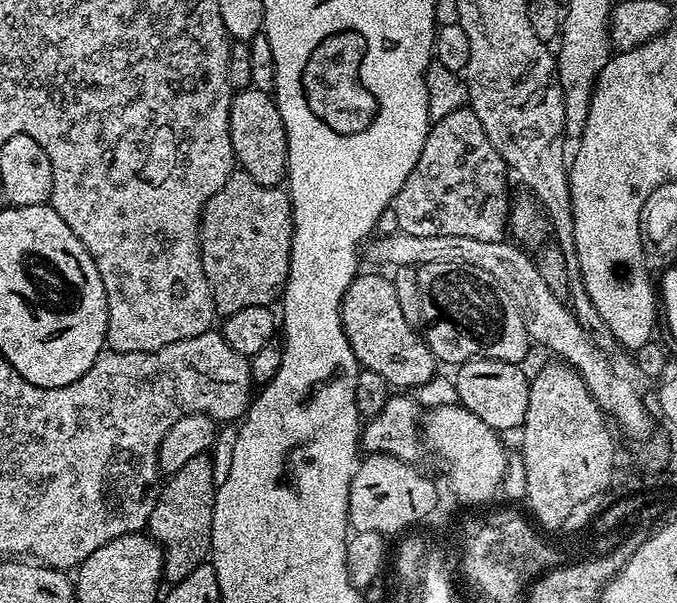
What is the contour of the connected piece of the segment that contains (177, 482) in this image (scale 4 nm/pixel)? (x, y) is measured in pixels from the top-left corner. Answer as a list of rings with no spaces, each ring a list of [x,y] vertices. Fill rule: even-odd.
[[[211,455],[190,458],[180,469],[171,473],[156,493],[156,505],[148,519],[147,531],[164,549],[164,580],[169,585],[182,582],[190,570],[209,559],[212,551],[212,523],[214,498],[218,481],[214,474]]]

